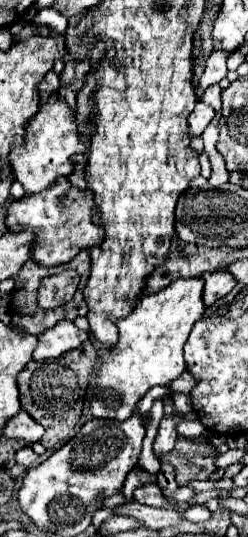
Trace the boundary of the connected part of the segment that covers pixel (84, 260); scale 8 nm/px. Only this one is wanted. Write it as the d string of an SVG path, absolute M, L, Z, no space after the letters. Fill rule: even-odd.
M81 250L81 254L67 264L67 268L73 268L73 270L79 272L79 276L81 276L79 292L83 292L83 288L85 288L85 284L89 280L89 272L91 272L91 256L89 256L89 252L87 250Z

